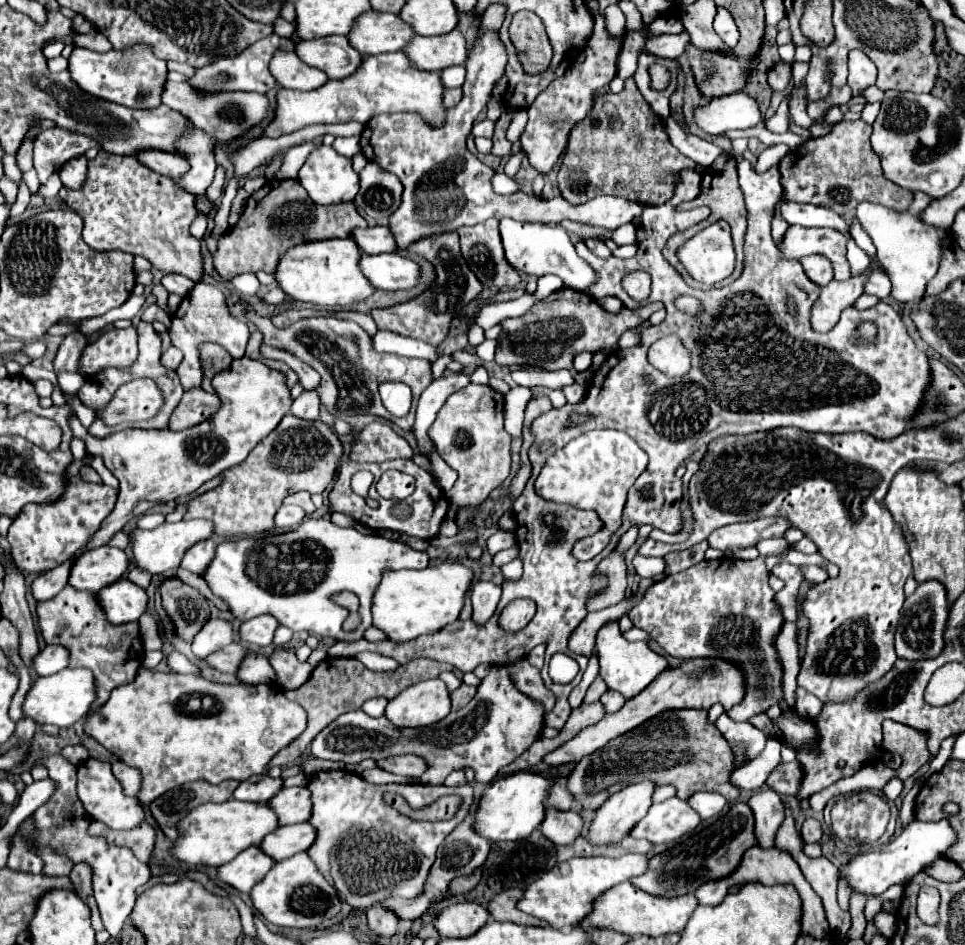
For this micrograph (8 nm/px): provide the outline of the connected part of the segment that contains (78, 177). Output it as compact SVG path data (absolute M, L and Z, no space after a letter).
M74 158L64 164L64 186L70 190L78 190L82 182L86 180L86 170L88 170L88 158Z

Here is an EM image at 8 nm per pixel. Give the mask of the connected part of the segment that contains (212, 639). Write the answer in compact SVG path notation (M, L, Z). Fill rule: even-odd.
M210 618L202 630L194 636L194 644L192 644L192 650L194 650L194 656L200 660L204 660L208 654L228 646L230 642L236 640L236 634L234 634L234 624L230 620L224 620L224 618Z

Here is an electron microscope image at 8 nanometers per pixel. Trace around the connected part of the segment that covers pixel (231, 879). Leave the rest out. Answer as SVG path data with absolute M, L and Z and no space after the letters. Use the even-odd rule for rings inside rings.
M252 846L238 854L232 862L218 868L218 878L238 892L250 892L276 864L274 858L264 854L260 848Z

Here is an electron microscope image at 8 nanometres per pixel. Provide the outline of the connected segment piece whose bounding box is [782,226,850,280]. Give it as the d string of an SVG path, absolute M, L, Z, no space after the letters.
M790 226L784 236L782 254L784 258L796 258L796 260L808 254L826 254L826 258L834 266L834 278L848 280L850 266L846 260L846 244L848 236L838 230Z

